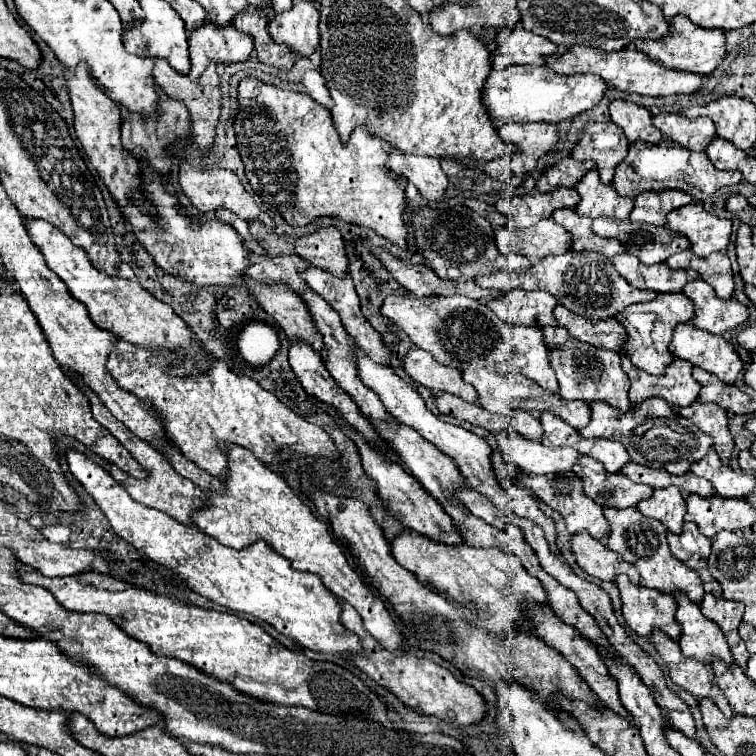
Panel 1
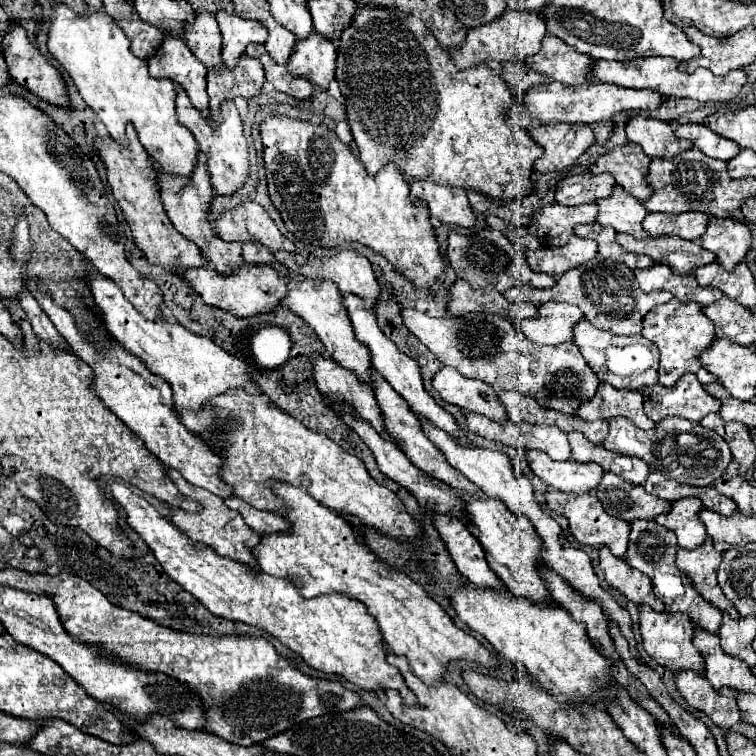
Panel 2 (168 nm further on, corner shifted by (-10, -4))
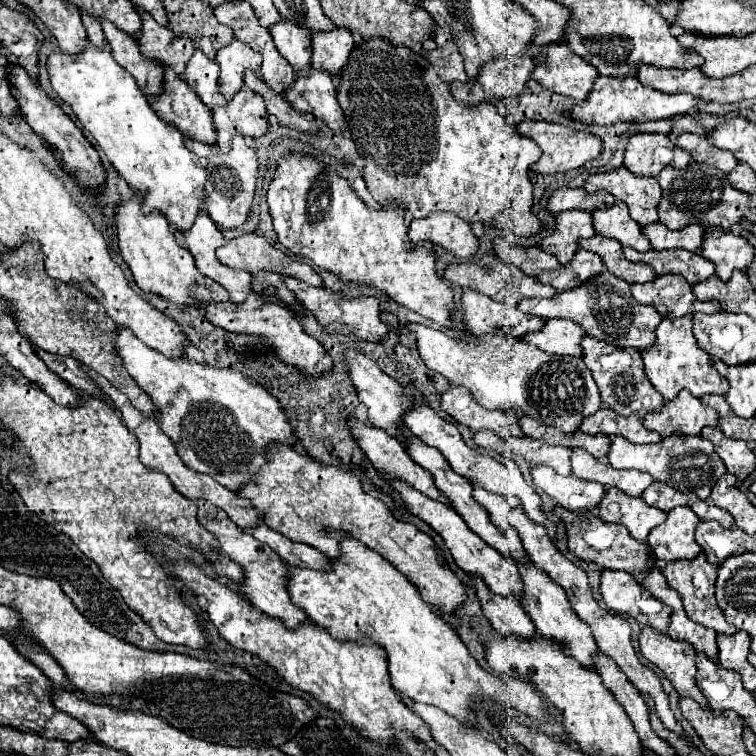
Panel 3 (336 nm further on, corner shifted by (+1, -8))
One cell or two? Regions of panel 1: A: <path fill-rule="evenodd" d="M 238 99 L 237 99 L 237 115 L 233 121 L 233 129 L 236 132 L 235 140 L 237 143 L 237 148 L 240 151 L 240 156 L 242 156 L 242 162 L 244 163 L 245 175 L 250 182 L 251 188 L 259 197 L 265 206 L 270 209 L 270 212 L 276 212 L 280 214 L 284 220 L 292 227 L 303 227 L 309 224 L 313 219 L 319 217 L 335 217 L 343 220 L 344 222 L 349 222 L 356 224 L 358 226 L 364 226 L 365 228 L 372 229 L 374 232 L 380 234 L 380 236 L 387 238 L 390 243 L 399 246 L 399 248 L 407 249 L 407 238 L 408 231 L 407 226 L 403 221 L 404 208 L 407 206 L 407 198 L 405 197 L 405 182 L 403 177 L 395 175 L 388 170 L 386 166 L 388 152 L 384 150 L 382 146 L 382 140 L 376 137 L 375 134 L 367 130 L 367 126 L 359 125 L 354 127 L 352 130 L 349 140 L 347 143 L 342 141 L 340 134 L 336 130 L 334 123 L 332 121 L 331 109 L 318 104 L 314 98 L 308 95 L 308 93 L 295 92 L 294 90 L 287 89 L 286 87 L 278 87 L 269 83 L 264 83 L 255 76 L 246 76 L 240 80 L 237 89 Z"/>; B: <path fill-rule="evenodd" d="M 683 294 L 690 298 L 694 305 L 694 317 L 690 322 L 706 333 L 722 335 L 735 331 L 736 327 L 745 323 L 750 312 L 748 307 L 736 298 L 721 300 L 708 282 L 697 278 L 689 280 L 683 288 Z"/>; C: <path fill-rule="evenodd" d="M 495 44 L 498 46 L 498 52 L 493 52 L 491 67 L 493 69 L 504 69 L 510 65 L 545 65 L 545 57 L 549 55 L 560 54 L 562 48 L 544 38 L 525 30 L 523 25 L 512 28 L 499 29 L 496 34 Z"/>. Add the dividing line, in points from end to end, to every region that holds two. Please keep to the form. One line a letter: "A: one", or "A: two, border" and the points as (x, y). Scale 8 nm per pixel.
A: one
B: one
C: one

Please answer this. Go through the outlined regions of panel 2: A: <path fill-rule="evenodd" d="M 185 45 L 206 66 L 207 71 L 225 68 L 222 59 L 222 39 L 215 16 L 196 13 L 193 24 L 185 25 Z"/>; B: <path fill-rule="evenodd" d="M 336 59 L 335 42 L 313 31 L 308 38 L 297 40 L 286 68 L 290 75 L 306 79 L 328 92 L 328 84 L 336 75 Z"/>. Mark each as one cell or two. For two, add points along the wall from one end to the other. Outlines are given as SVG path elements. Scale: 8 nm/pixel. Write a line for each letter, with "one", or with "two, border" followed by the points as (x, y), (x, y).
A: one
B: one

